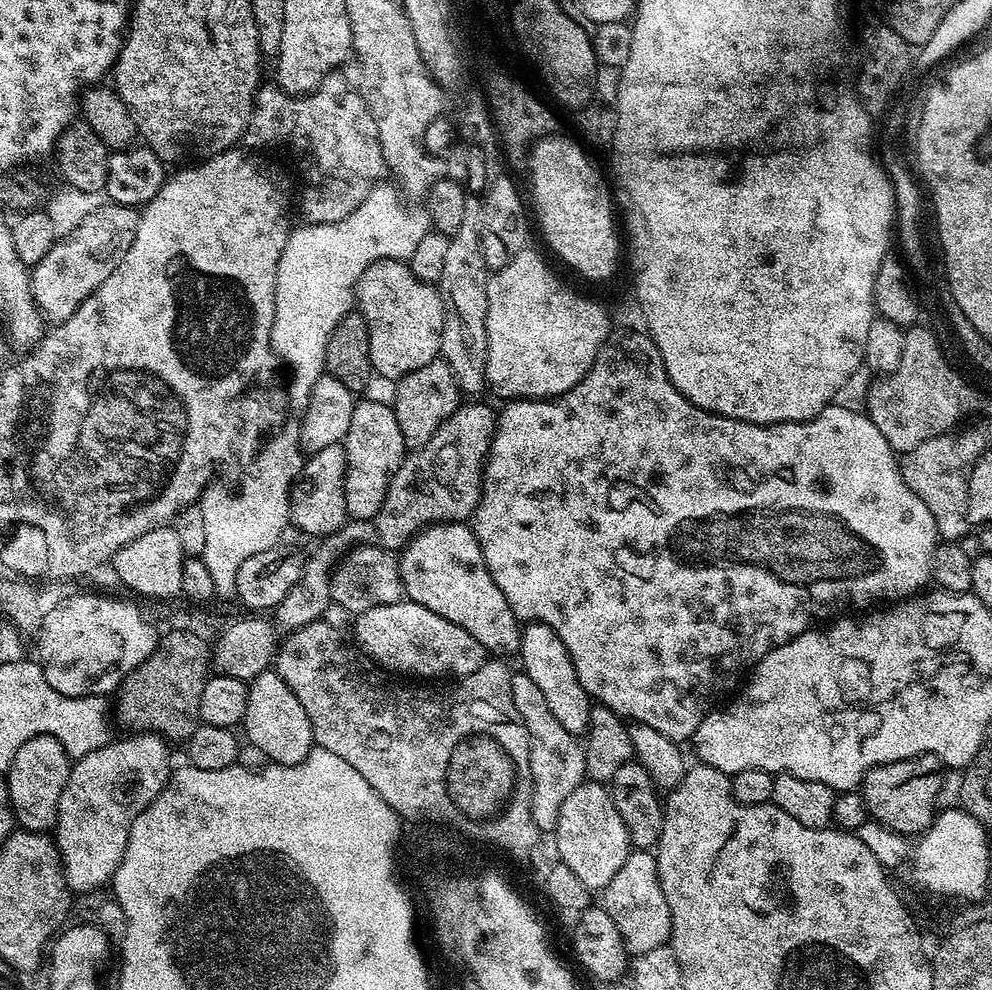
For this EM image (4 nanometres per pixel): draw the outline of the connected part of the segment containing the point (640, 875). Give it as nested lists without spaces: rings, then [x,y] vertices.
[[[629,851],[626,862],[622,862],[622,870],[614,874],[608,887],[603,889],[602,896],[602,907],[614,920],[614,926],[622,934],[629,953],[640,956],[669,943],[672,935],[670,906],[666,906],[666,894],[662,894],[656,858],[651,851]]]

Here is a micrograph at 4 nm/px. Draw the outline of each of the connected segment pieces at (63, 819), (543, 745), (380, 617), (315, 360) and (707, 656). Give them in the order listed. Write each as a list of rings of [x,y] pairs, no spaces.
[[[143,732],[135,733],[122,740],[109,741],[104,745],[97,745],[93,747],[90,754],[86,754],[82,759],[75,761],[72,765],[70,772],[70,778],[67,779],[67,784],[62,792],[62,797],[59,799],[59,814],[56,816],[56,827],[54,829],[54,839],[56,841],[56,847],[59,850],[60,860],[64,866],[64,876],[68,880],[69,889],[76,894],[87,894],[99,891],[103,889],[104,884],[111,883],[111,880],[115,877],[116,870],[120,865],[121,859],[124,856],[125,847],[129,842],[129,832],[132,829],[133,822],[160,796],[160,793],[164,791],[169,783],[172,774],[172,765],[170,766],[170,750],[169,743],[163,736],[159,736],[156,733]]]
[[[522,670],[513,675],[512,693],[514,694],[514,710],[518,710],[528,735],[530,774],[532,775],[532,817],[536,825],[540,827],[541,833],[552,834],[558,826],[558,814],[562,814],[562,805],[565,804],[566,798],[570,798],[570,794],[574,794],[574,790],[578,790],[578,786],[585,783],[584,749],[574,733],[566,730],[562,722],[558,722],[558,717],[550,711],[542,690],[538,690],[538,686]]]
[[[407,598],[396,604],[374,606],[357,615],[355,647],[367,659],[389,673],[405,672],[408,676],[452,676],[459,678],[478,671],[486,662],[483,646],[462,626],[426,610]]]
[[[381,182],[372,188],[370,194],[342,222],[329,224],[303,223],[302,228],[293,227],[288,234],[286,250],[278,262],[278,282],[276,283],[276,313],[272,334],[275,337],[276,348],[280,349],[284,357],[291,361],[295,368],[295,380],[292,396],[297,405],[308,403],[312,391],[321,376],[325,375],[324,359],[326,346],[334,326],[346,313],[353,311],[356,299],[356,284],[362,274],[375,260],[411,261],[418,242],[430,230],[430,221],[423,211],[411,212],[404,208],[405,201],[392,182]]]
[[[643,331],[640,332],[624,332],[621,336],[613,335],[609,338],[604,343],[603,350],[598,354],[594,366],[584,375],[583,380],[568,392],[562,393],[561,396],[554,396],[551,400],[509,400],[503,405],[504,409],[499,409],[496,417],[496,435],[492,437],[488,462],[484,465],[484,487],[480,494],[480,505],[477,506],[471,517],[470,527],[476,533],[482,550],[482,558],[486,562],[494,582],[498,582],[498,590],[502,590],[502,598],[506,598],[506,602],[510,602],[510,610],[514,610],[517,620],[545,624],[553,628],[558,634],[558,638],[562,638],[562,646],[566,646],[566,654],[570,654],[570,658],[574,662],[578,682],[582,682],[589,697],[599,707],[614,710],[614,714],[624,717],[625,721],[645,724],[650,726],[650,730],[658,730],[658,734],[662,734],[666,738],[684,742],[695,734],[700,723],[705,720],[709,712],[713,711],[714,706],[721,703],[719,700],[736,683],[739,685],[745,679],[746,674],[751,673],[755,668],[757,662],[766,658],[766,654],[770,654],[770,650],[798,638],[817,622],[824,622],[829,618],[851,613],[848,612],[851,608],[864,608],[867,604],[878,603],[879,600],[900,602],[905,598],[917,595],[923,589],[920,587],[932,580],[932,559],[936,553],[938,533],[934,514],[930,514],[926,502],[922,502],[922,498],[918,498],[918,494],[914,494],[914,490],[910,490],[910,486],[906,486],[906,482],[900,476],[897,453],[893,452],[892,447],[886,442],[886,438],[882,438],[882,430],[878,430],[878,426],[874,426],[874,422],[863,411],[855,412],[854,409],[843,408],[840,402],[836,402],[822,409],[817,416],[810,420],[802,420],[795,424],[770,424],[767,426],[716,416],[713,412],[707,412],[694,406],[679,392],[674,386],[674,382],[670,382],[670,378],[666,374],[658,346],[651,336]]]

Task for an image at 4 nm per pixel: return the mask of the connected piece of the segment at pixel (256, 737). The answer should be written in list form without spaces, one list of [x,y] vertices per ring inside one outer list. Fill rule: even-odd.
[[[275,670],[258,674],[248,684],[248,702],[246,714],[242,721],[242,729],[248,735],[248,740],[267,759],[274,764],[294,766],[306,758],[314,747],[312,739],[312,723],[306,718],[306,709],[294,690],[282,682]]]

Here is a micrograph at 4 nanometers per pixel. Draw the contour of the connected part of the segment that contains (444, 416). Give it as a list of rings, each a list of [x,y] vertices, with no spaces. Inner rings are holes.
[[[443,358],[426,362],[410,374],[395,381],[396,397],[390,400],[394,414],[398,418],[398,430],[402,430],[405,449],[421,448],[434,438],[438,426],[449,420],[462,403],[462,393],[456,384],[454,370]]]

